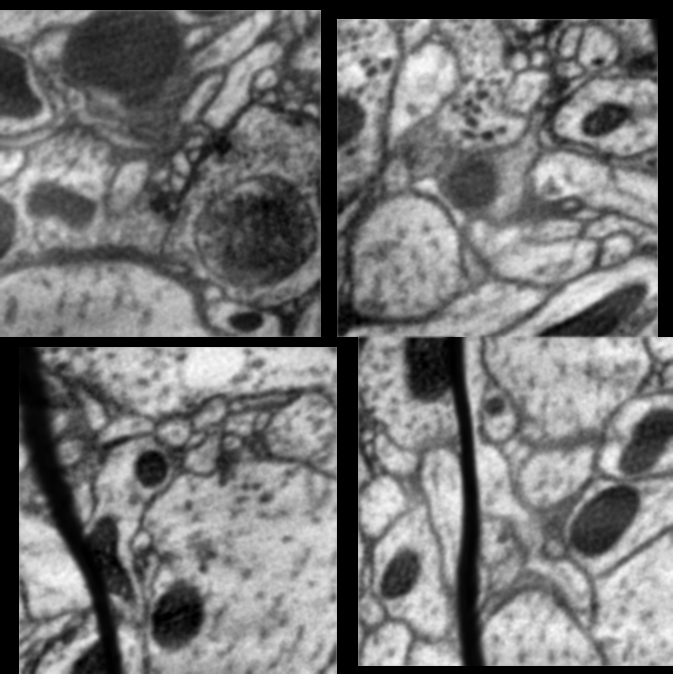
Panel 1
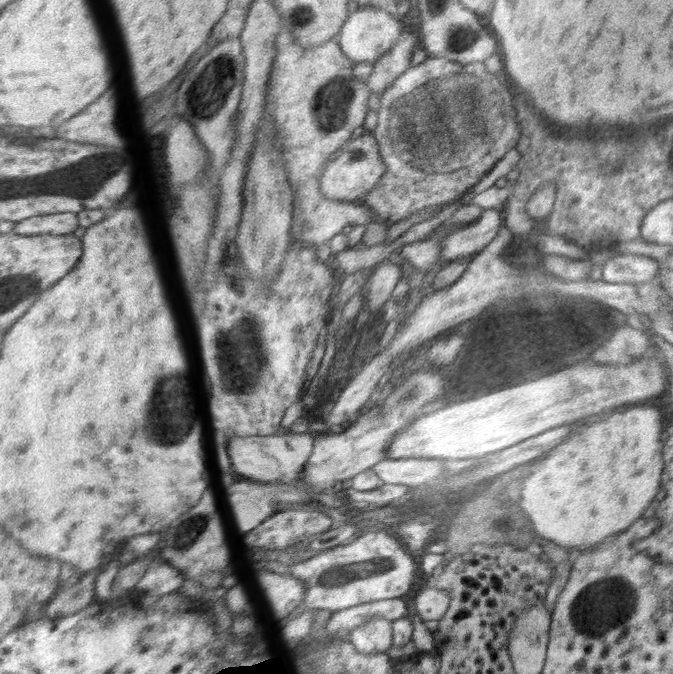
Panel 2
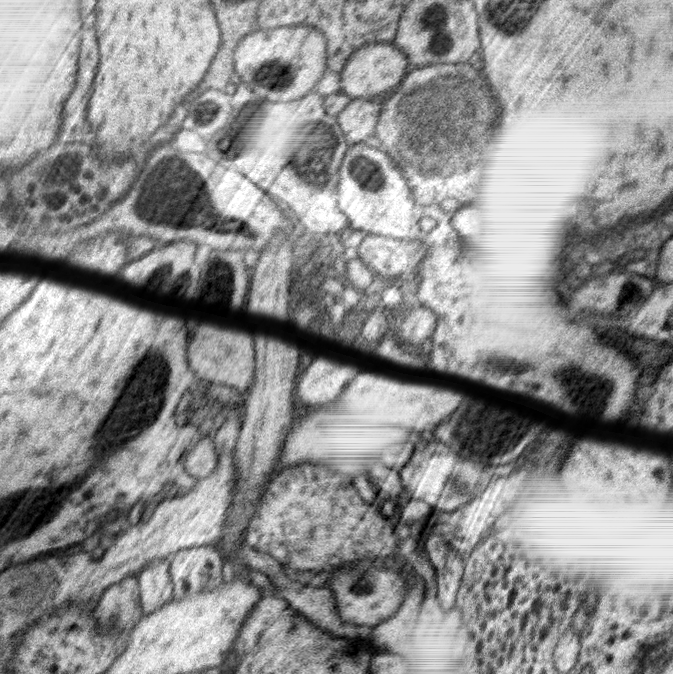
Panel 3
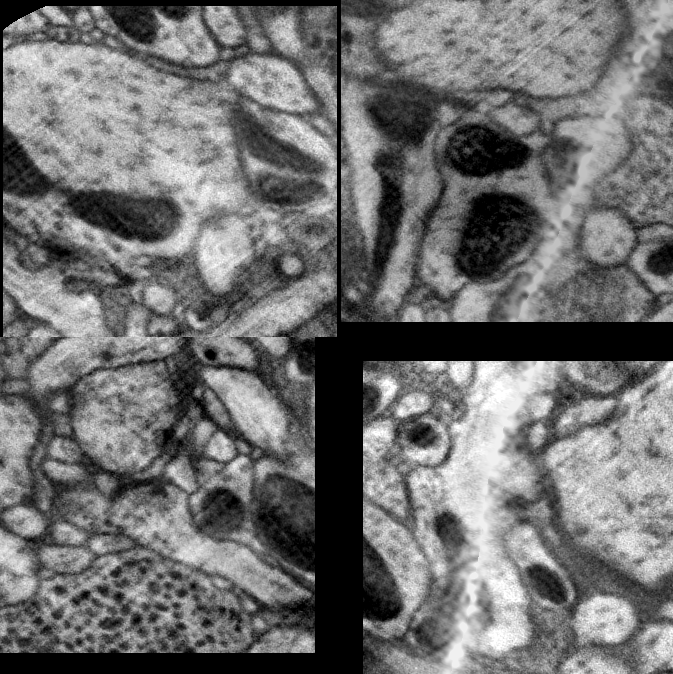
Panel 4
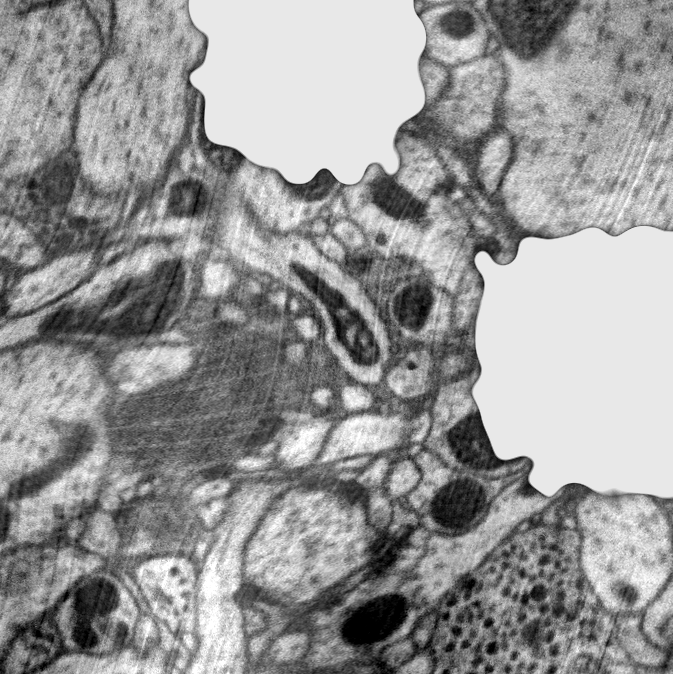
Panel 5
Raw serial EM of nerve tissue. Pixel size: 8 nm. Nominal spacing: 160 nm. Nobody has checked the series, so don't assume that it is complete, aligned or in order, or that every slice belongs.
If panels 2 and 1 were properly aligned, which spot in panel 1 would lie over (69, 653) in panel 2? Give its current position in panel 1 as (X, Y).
(247, 359)

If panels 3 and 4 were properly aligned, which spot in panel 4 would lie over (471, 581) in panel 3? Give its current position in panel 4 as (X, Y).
(144, 559)

